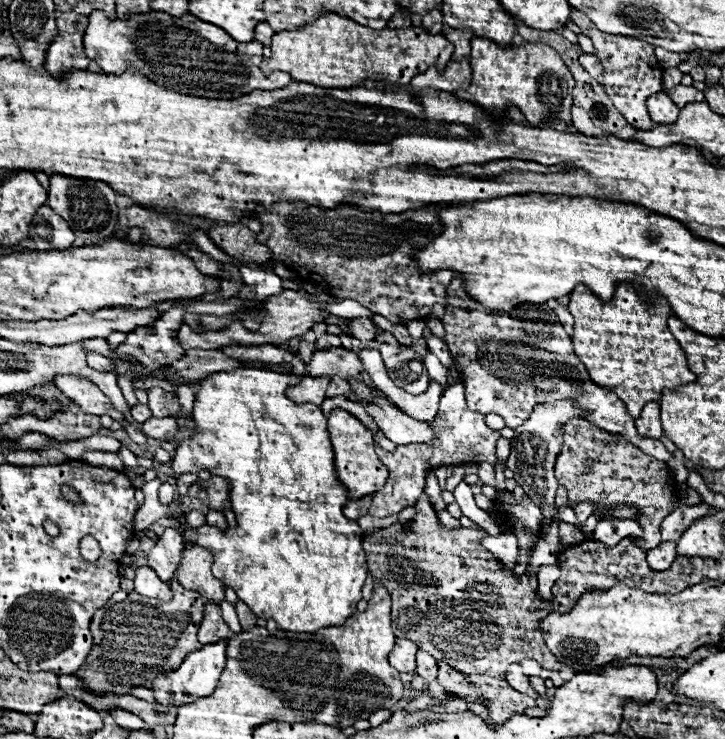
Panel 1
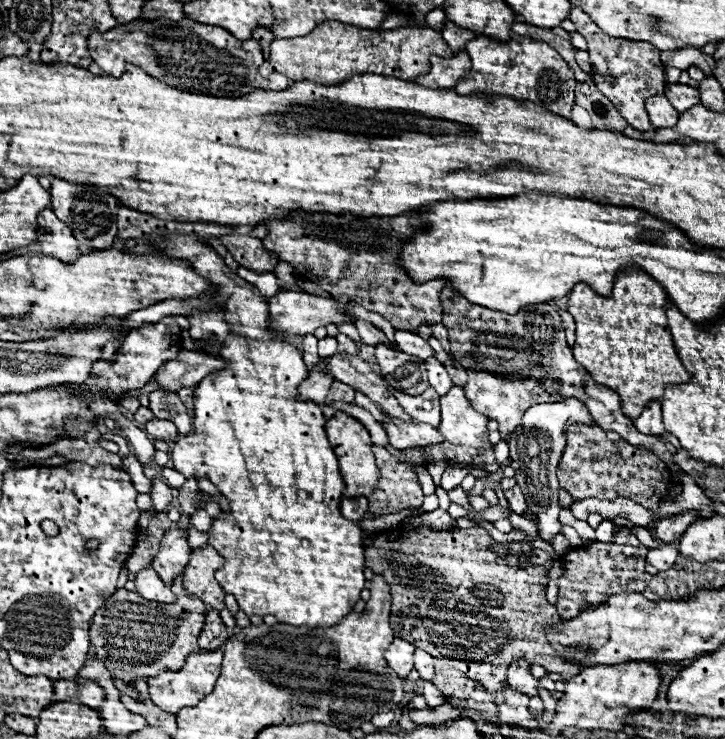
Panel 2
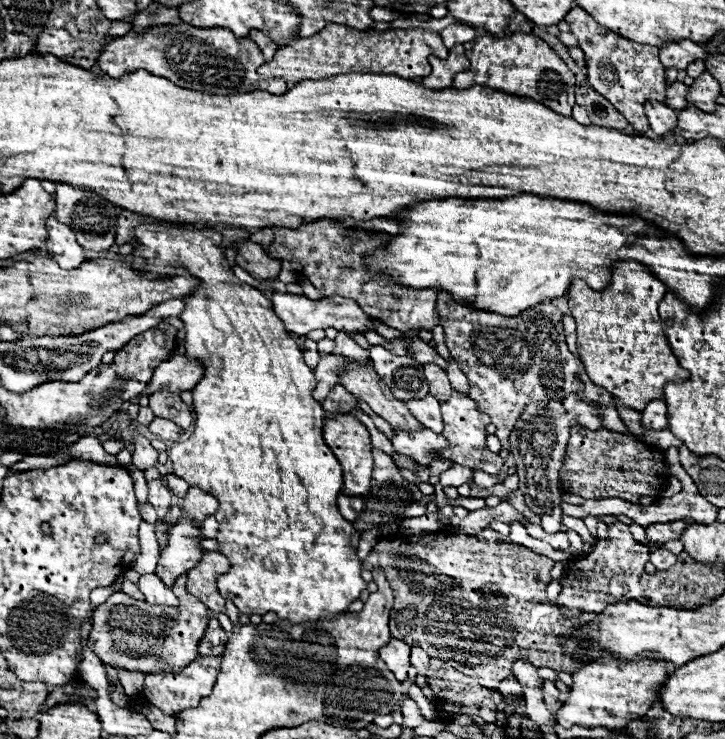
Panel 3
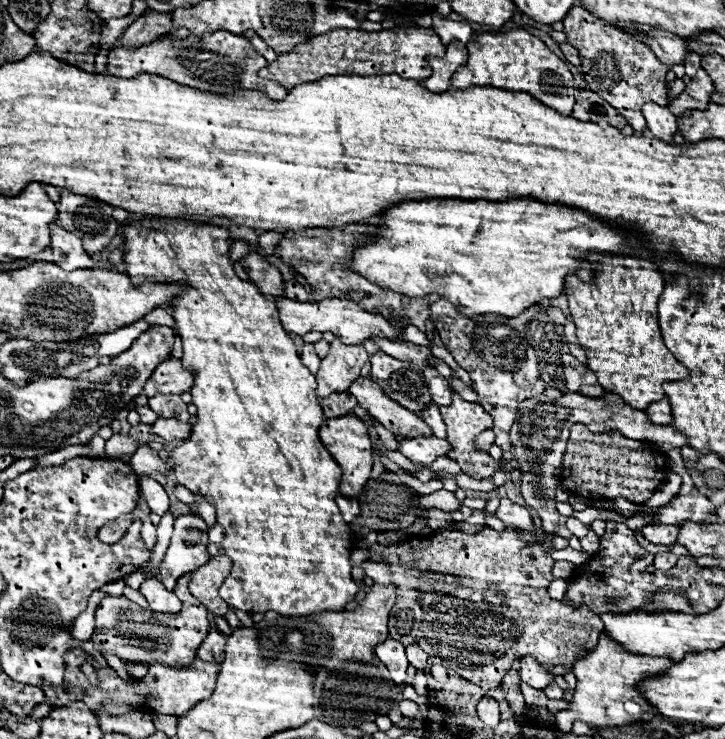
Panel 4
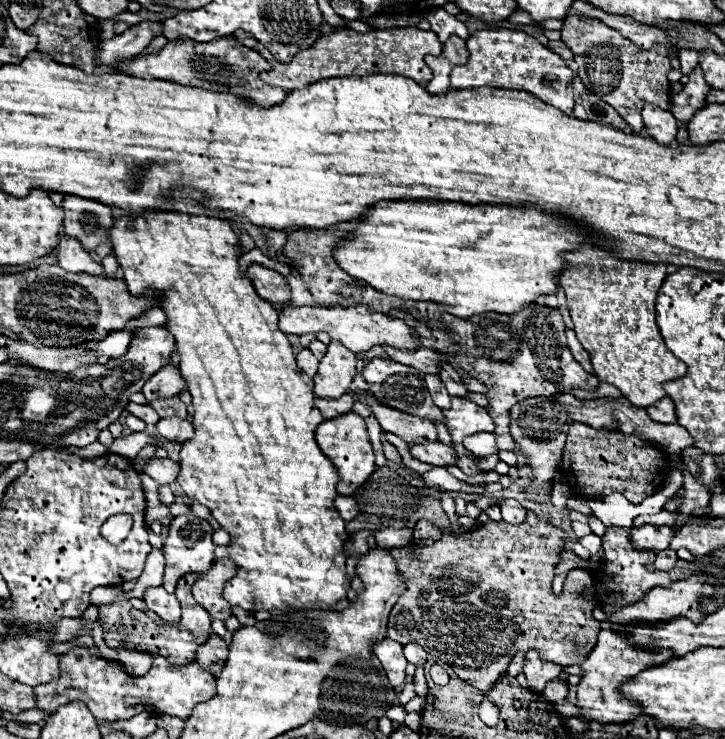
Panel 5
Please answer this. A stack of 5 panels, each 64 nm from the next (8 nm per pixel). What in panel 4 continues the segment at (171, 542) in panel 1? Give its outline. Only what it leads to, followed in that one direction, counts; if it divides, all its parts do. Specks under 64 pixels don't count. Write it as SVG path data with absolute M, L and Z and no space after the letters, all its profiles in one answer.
M184 514L178 516L174 522L174 532L170 546L164 554L164 560L160 562L160 582L174 590L176 580L188 572L194 572L196 568L204 566L210 558L206 546L208 546L208 534L206 524L202 518Z

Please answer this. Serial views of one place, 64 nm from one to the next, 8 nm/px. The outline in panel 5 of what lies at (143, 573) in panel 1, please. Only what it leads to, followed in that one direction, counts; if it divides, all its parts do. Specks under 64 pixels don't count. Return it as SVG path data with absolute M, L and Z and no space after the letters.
M162 586L146 588L144 592L144 602L146 606L156 612L162 620L176 622L180 618L180 602L176 600L174 594L168 594Z

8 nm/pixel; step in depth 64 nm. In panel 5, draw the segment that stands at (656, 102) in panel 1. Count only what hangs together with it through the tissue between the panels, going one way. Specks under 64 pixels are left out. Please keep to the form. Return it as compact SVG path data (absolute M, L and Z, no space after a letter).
M646 104L642 108L642 118L648 134L660 144L672 144L678 132L678 122L672 112L658 108L656 104Z

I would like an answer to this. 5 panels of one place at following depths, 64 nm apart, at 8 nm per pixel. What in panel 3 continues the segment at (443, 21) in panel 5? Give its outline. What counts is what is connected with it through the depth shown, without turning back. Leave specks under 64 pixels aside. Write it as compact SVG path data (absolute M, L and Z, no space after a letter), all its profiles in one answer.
M452 24L444 30L440 30L440 36L448 48L454 48L456 44L466 44L476 38L476 32L470 26L464 24Z

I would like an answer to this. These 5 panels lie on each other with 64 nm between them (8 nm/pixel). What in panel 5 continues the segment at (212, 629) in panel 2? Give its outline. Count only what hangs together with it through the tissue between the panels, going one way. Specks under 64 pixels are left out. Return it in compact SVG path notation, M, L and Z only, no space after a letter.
M212 634L212 636L208 638L208 642L204 642L204 644L196 650L196 662L202 664L204 668L210 668L210 666L222 668L226 656L228 656L228 646L226 646L226 642L224 642L220 636L216 636L216 634Z

